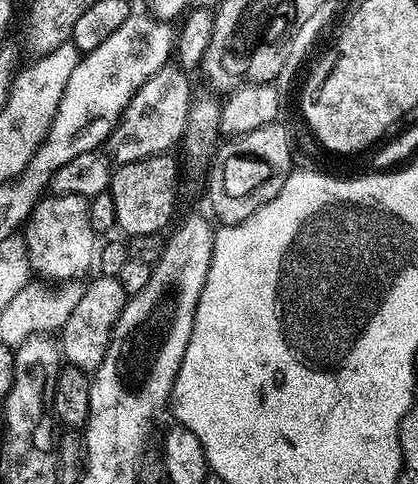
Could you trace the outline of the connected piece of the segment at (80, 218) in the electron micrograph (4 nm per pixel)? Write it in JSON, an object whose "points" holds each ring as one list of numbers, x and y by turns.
{"points":[[79,195,42,197,28,216,23,237,30,269,49,280,69,280,85,273,95,258,97,233,88,220,88,199]]}

